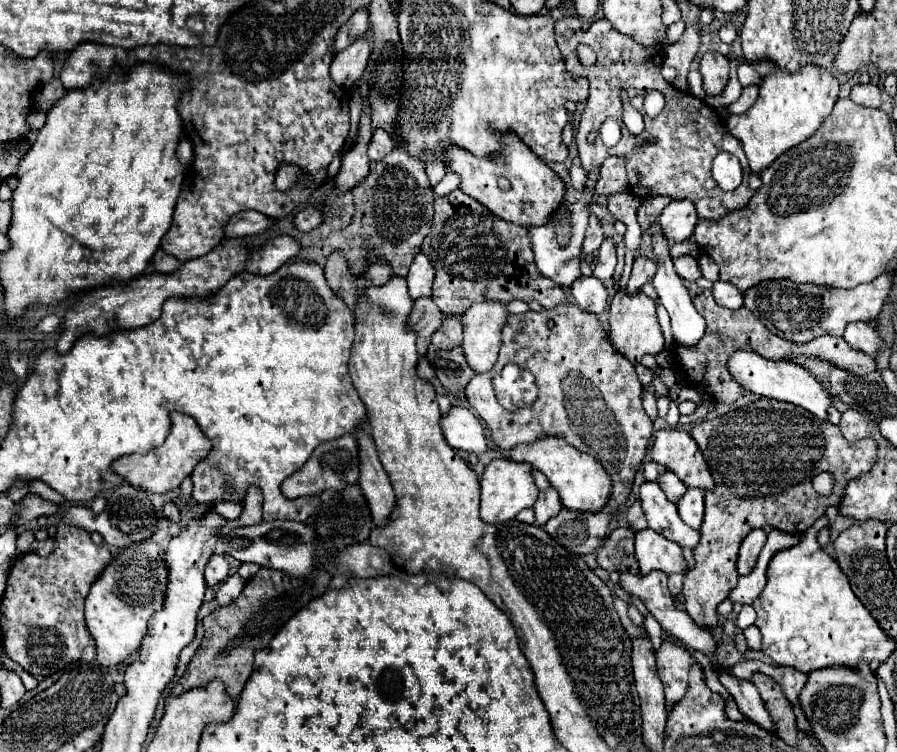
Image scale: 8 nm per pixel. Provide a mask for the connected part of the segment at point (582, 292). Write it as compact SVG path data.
M578 277L572 287L572 297L574 301L588 313L602 313L606 307L608 291L602 285L600 279L596 277Z

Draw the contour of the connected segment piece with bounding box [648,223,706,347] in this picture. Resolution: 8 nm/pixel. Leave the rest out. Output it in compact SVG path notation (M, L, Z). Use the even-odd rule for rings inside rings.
M652 223L650 229L648 229L648 233L650 233L650 239L652 239L652 245L650 247L652 247L652 253L656 255L656 263L658 263L658 271L656 271L654 279L652 279L652 283L656 287L656 293L660 297L660 303L666 307L666 311L668 311L668 315L672 319L674 341L680 343L680 345L688 345L688 347L690 345L696 345L702 339L702 335L704 335L706 323L704 323L702 315L694 309L692 297L690 297L688 289L684 287L684 279L676 273L676 269L672 265L672 257L670 257L670 251L668 251L668 241L666 241L664 233L660 231L658 223Z

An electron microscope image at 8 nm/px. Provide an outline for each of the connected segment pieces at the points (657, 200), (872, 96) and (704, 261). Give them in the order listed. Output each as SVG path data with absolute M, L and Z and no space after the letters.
M654 197L652 203L642 203L638 209L638 223L644 229L644 223L648 223L648 219L658 219L658 215L662 213L662 209L672 201L672 197Z
M858 83L852 87L850 99L864 107L880 107L880 87L872 83Z
M702 255L698 259L700 263L700 269L702 269L702 275L708 279L708 281L716 281L718 279L718 265L708 257L708 255Z

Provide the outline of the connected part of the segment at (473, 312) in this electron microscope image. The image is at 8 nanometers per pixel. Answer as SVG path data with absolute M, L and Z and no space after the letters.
M480 301L474 303L464 315L464 355L468 365L476 373L486 373L498 359L502 347L502 327L508 319L506 303L502 301Z

